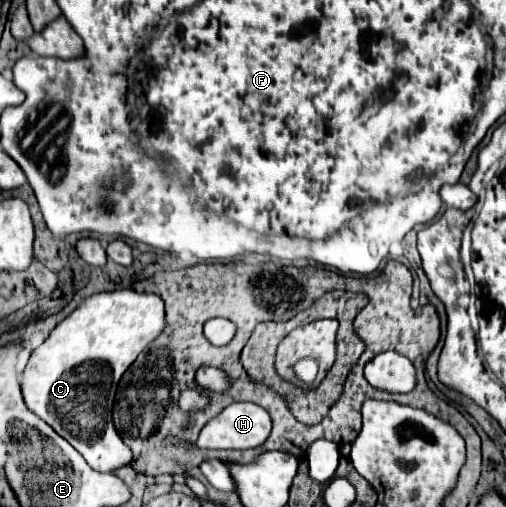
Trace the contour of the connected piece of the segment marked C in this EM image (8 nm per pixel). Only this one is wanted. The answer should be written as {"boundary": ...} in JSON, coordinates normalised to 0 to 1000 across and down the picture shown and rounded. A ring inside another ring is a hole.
{"boundary":[[[227,570],[176,582],[101,653],[89,677],[61,696],[42,755],[49,799],[93,838],[101,838],[117,858],[125,858],[140,878],[148,878],[148,886],[188,929],[227,929],[263,917],[263,893],[235,862],[219,822],[227,767],[251,724],[314,657],[322,657],[322,649],[326,602],[310,582],[271,578],[263,570]]]}

